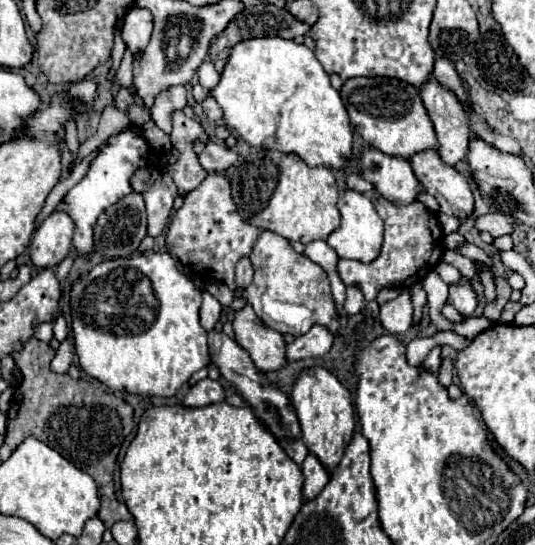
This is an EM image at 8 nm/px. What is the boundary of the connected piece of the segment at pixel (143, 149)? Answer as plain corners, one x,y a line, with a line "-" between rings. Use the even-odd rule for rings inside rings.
121,132
117,136
111,136
107,140
107,148
101,150
99,156
91,162
87,176
65,194
65,198
57,208
65,210
75,222
75,250
79,256
91,252
93,248
93,226
97,222
97,216
105,208
115,204
119,198
133,192
133,188
129,186
129,178
137,168
149,164
149,160
145,158
147,154
149,154
149,146
141,136
133,132

